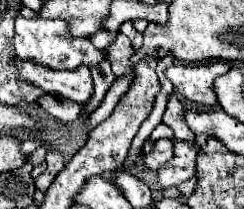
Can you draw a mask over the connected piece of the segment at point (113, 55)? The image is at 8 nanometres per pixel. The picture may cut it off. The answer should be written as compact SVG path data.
M118 31L116 39L104 49L106 59L112 63L112 73L116 77L122 77L126 73L134 73L134 67L130 65L130 57L132 57L132 47L130 47L130 39Z

